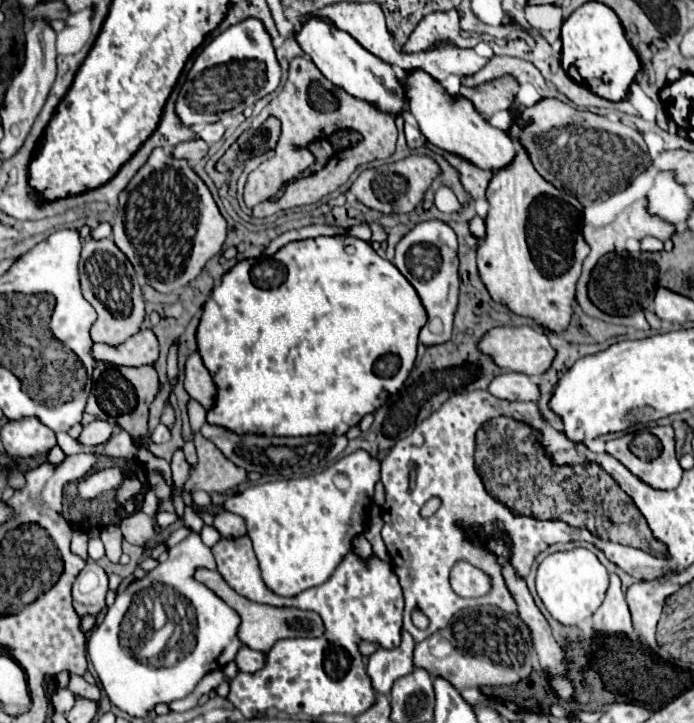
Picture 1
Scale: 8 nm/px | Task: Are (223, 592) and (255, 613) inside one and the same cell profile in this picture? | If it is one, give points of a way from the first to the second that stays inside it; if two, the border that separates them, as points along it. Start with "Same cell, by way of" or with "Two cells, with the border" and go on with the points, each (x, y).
Same cell, by way of (239, 602)

